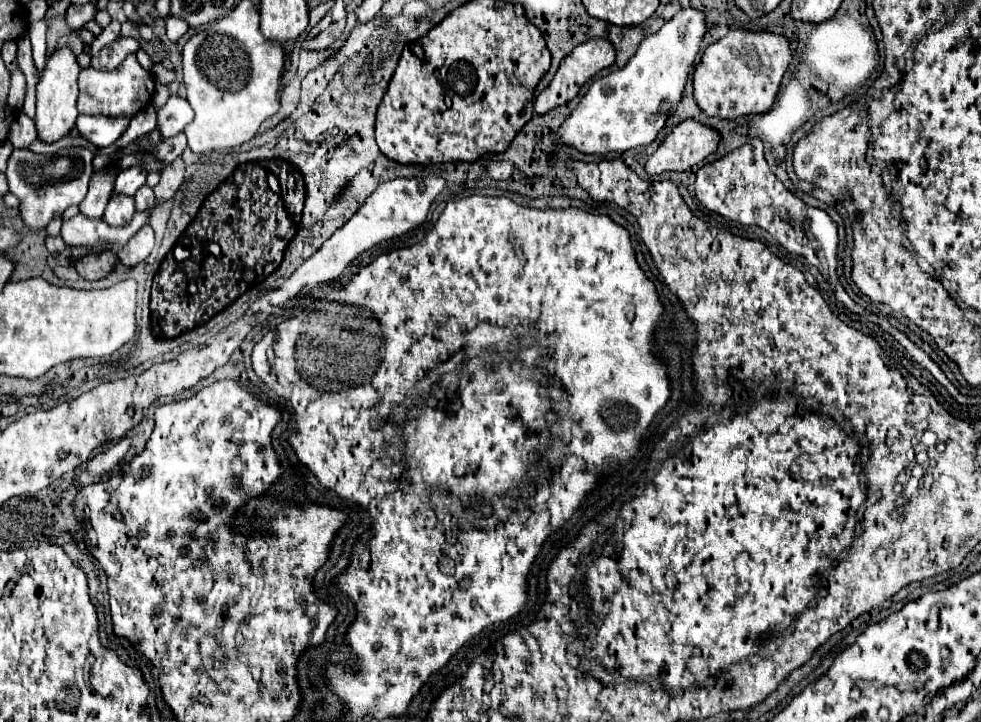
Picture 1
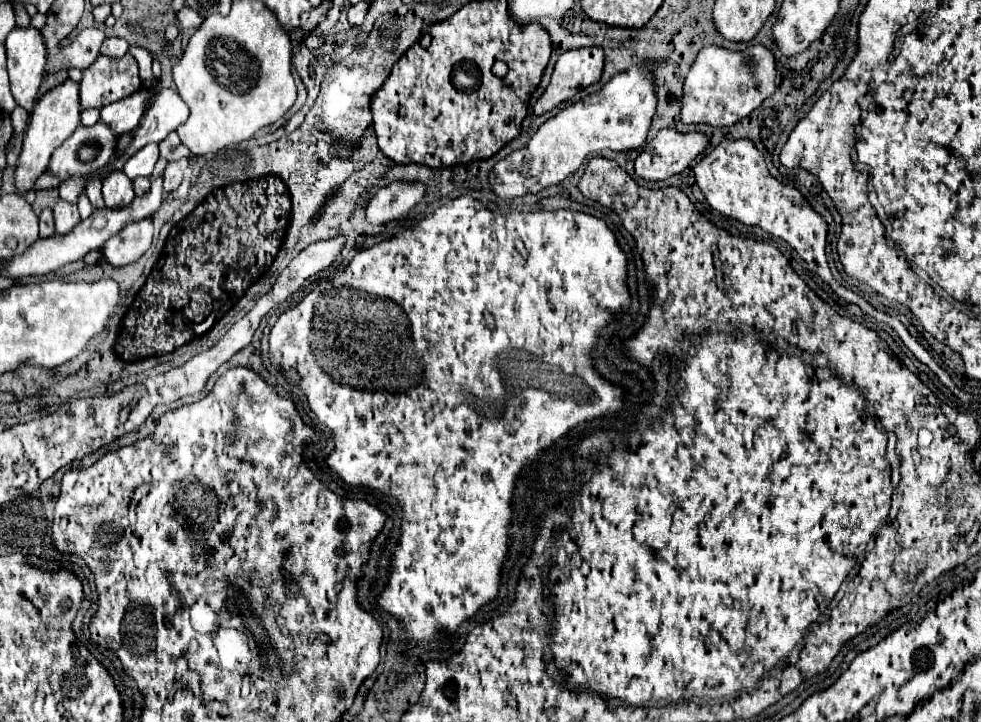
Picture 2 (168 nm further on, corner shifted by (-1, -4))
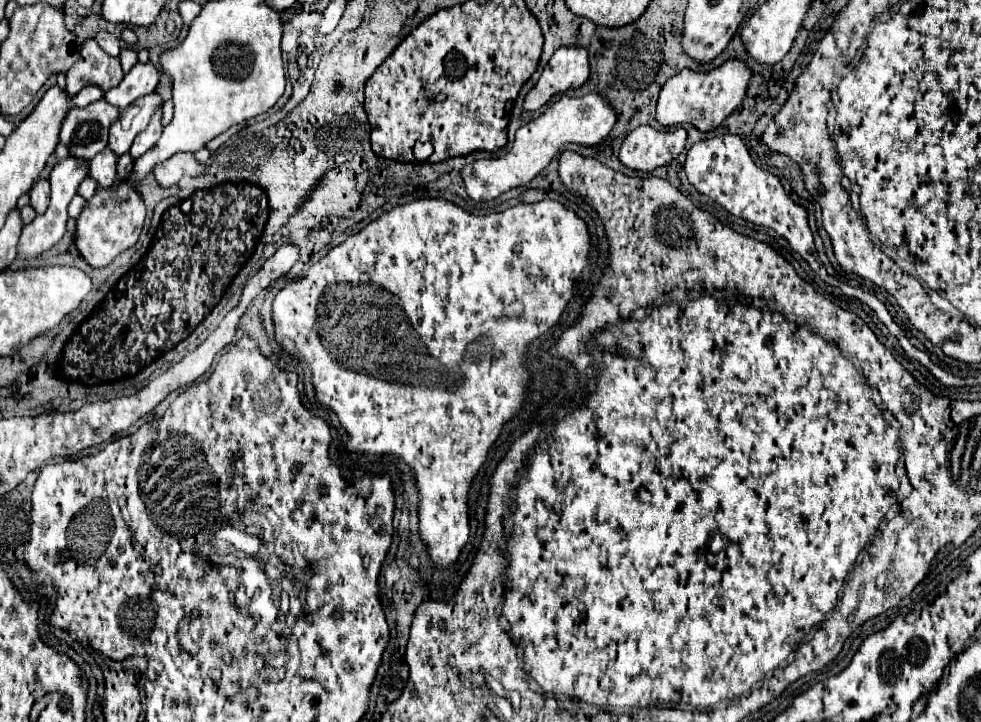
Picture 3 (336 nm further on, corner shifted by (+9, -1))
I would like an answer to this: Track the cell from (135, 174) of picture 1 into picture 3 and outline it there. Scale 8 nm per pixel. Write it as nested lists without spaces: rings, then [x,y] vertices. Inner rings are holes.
[[[156,110],[156,114],[152,116],[152,122],[148,124],[146,130],[142,130],[136,138],[134,138],[134,144],[130,148],[130,156],[136,160],[140,158],[144,152],[148,152],[160,138],[162,134],[162,110]]]

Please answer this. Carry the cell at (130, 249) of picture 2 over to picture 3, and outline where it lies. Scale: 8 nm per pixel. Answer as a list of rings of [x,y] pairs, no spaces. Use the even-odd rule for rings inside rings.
[[[124,180],[110,188],[96,188],[94,196],[86,200],[80,216],[76,218],[76,236],[74,244],[82,258],[92,268],[108,266],[118,254],[132,248],[142,232],[146,218],[146,204],[138,190],[132,190]]]

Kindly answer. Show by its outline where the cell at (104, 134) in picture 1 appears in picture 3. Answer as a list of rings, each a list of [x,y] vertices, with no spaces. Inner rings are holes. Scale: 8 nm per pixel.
[[[138,62],[138,64],[122,78],[122,82],[120,82],[116,88],[112,88],[112,90],[108,90],[108,92],[104,94],[104,98],[106,98],[112,106],[124,110],[126,106],[130,106],[130,104],[132,104],[134,100],[138,100],[140,96],[152,94],[152,92],[156,90],[156,86],[158,86],[160,76],[162,76],[162,74],[160,74],[158,64],[154,64],[154,62],[140,64],[140,62]]]

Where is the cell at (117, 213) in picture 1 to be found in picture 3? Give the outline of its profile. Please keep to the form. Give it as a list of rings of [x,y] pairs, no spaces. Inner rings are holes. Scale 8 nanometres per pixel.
[[[108,146],[90,160],[90,176],[98,182],[98,186],[104,188],[116,184],[116,162],[118,156]]]

